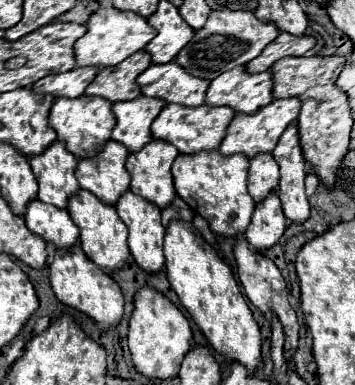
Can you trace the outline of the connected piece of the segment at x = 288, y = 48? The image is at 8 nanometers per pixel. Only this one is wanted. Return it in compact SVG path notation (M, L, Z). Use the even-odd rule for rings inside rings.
M280 33L266 49L264 55L256 57L252 63L246 65L248 73L262 73L268 71L278 59L282 57L302 57L306 51L310 51L316 45L316 39L310 35L304 37L294 37L294 35L284 35Z

